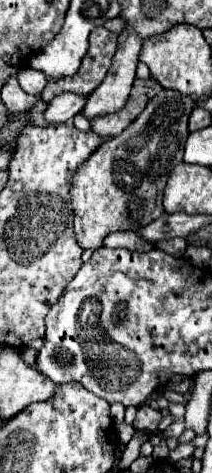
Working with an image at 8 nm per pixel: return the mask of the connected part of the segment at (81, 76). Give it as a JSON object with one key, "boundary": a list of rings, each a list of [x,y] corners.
{"boundary":[[[105,27],[93,29],[93,33],[89,36],[89,49],[81,61],[79,71],[71,79],[53,81],[53,85],[47,85],[43,91],[43,99],[51,101],[55,93],[65,93],[65,91],[81,95],[93,93],[107,75],[115,49],[117,49],[117,35],[109,33]]]}

